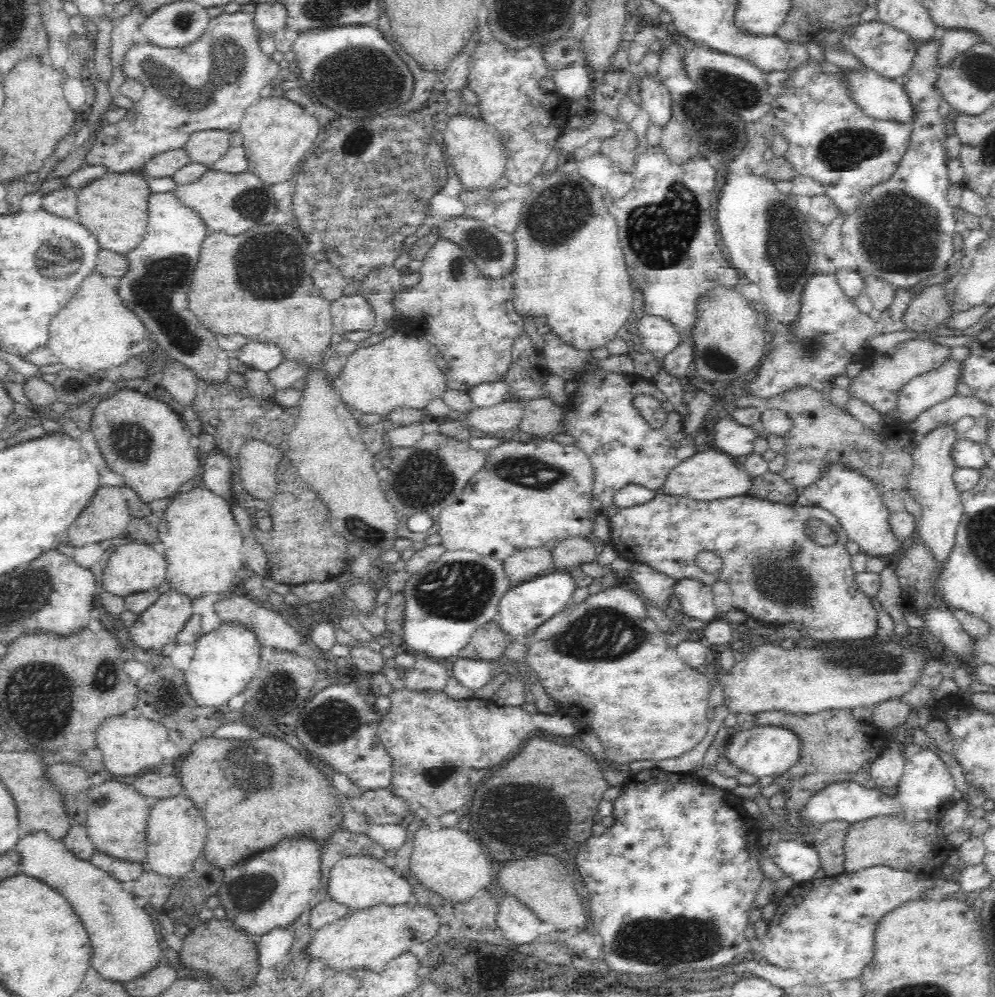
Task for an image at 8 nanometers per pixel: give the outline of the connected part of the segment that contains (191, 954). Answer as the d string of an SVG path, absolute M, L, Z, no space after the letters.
M211 917L201 925L191 929L183 938L183 946L179 951L182 964L193 973L224 974L224 972L238 972L238 974L256 974L262 970L260 953L258 952L258 936L238 927L234 919Z

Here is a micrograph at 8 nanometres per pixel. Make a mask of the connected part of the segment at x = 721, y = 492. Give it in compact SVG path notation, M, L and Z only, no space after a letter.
M710 446L708 450L700 448L694 456L678 464L666 480L666 489L676 495L686 495L698 500L714 500L745 495L752 488L754 478L739 459Z

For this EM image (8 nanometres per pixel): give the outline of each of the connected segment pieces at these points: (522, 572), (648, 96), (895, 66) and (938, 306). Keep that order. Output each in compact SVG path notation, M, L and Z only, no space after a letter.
M553 546L526 548L504 560L507 574L515 583L554 570Z
M657 78L644 79L640 84L641 104L649 113L650 124L664 128L673 118L671 97Z
M870 21L858 24L855 32L846 37L852 55L860 58L867 70L876 72L879 76L902 80L912 69L917 56L918 42L910 40L908 34L888 26L883 21Z
M931 285L915 295L902 316L906 330L919 333L931 331L950 318L952 312L944 292L944 285Z

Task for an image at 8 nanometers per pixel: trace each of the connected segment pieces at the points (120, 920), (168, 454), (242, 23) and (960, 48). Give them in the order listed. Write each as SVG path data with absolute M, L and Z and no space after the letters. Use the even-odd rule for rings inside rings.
M38 832L34 836L20 837L16 847L22 851L22 857L24 857L24 873L55 888L74 908L74 912L78 914L79 919L84 923L88 934L90 934L92 948L94 948L92 962L102 976L112 980L127 981L152 968L158 962L158 959L163 956L164 947L160 942L152 919L150 919L148 912L142 911L140 907L135 905L135 895L131 889L127 889L121 880L116 879L92 861L78 858L62 840L54 840L45 832Z
M112 388L104 390L103 397L92 409L89 428L94 434L98 448L106 463L116 472L122 473L126 485L133 488L138 496L146 501L161 499L174 495L176 489L189 479L199 479L198 449L190 446L191 430L179 414L152 391L142 394L138 389Z
M242 11L236 13L224 13L211 18L206 33L193 45L182 49L157 48L150 43L134 45L126 54L124 71L127 78L138 79L145 86L145 94L138 102L128 110L126 116L115 124L107 123L102 132L97 134L94 146L86 154L84 162L101 165L107 169L107 173L142 172L146 164L160 154L173 150L184 149L188 140L195 132L202 130L228 130L238 131L239 126L250 104L254 104L260 97L262 88L272 83L281 71L282 65L272 56L264 54L260 49L256 26L253 16ZM206 84L218 84L214 88L214 102L209 104L212 94L202 92ZM192 101L206 104L206 108L186 108L186 103Z
M958 30L942 31L936 48L936 70L949 66L960 54L979 43L978 36Z

